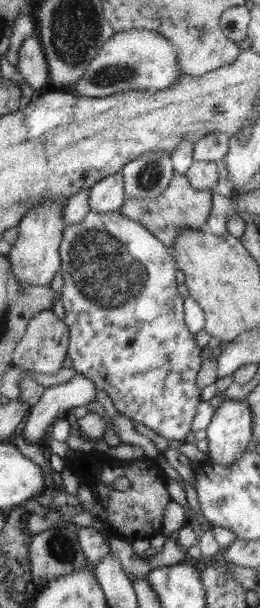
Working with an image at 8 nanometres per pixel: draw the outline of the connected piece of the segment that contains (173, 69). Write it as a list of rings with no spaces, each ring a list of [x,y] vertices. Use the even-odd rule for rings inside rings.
[[[147,29],[119,31],[103,43],[102,49],[92,60],[86,73],[71,85],[67,91],[77,92],[79,96],[101,98],[123,90],[165,90],[178,81],[182,74],[177,51],[158,32]]]

